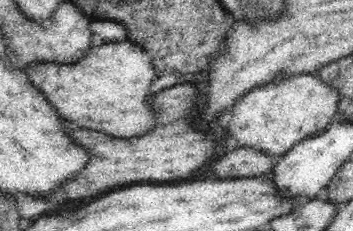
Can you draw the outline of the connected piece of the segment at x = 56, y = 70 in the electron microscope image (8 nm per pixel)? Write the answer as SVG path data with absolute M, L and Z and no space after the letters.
M125 40L111 42L100 46L92 46L86 56L74 64L58 64L57 61L31 61L23 68L30 82L43 94L47 102L54 107L55 114L65 120L76 120L81 129L98 130L106 135L126 138L138 136L138 132L146 132L150 128L150 84L160 75L156 72L146 51L136 43Z

